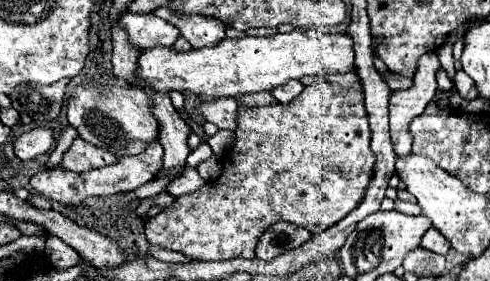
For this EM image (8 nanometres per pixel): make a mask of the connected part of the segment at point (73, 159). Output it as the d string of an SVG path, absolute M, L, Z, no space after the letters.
M76 138L72 142L72 146L64 152L60 168L72 170L72 172L84 172L84 170L100 168L100 166L106 166L112 162L116 162L116 156L112 152L100 150L98 146L92 146L90 142Z

